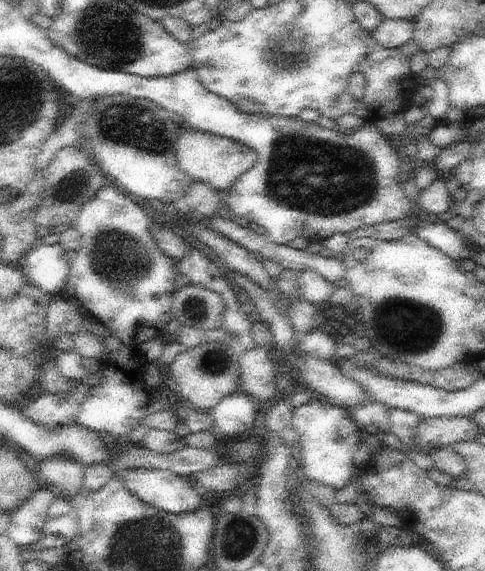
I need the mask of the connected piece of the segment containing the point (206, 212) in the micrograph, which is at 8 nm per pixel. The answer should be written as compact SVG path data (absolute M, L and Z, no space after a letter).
M193 181L179 203L179 211L181 213L193 211L203 217L213 217L217 215L215 211L219 209L219 205L221 205L221 195L215 187L211 187L205 181Z

